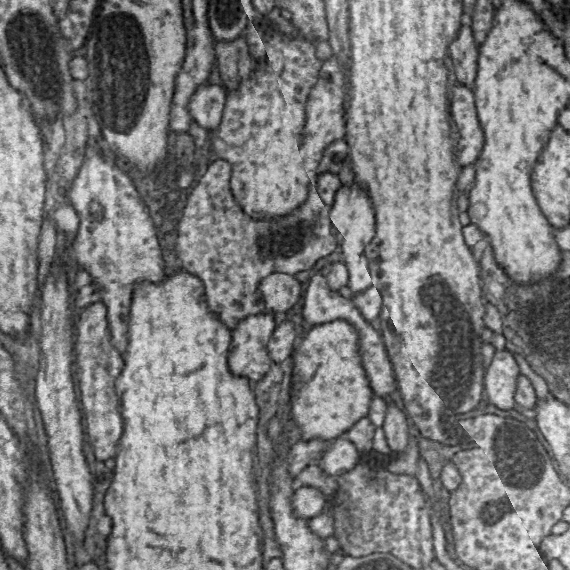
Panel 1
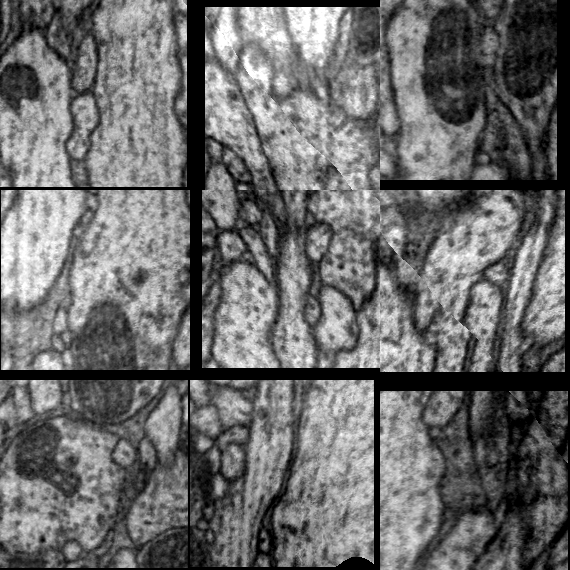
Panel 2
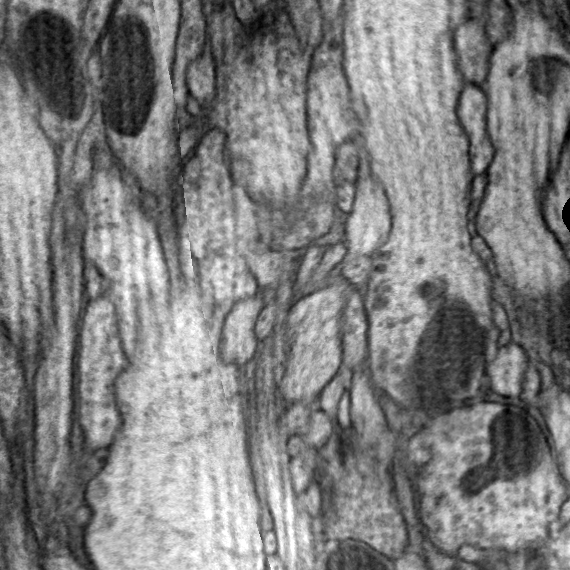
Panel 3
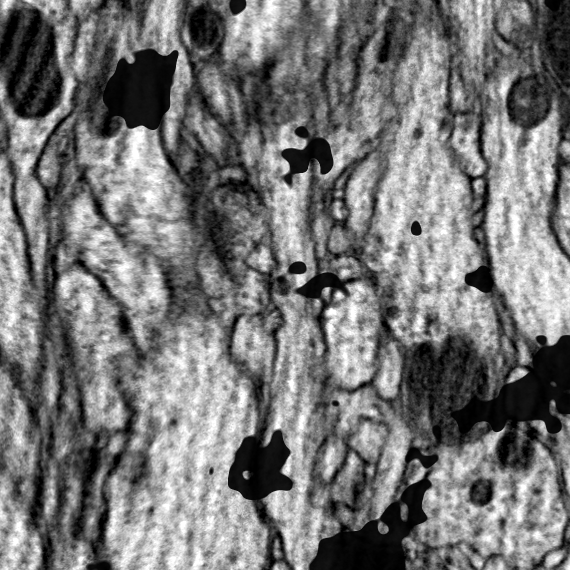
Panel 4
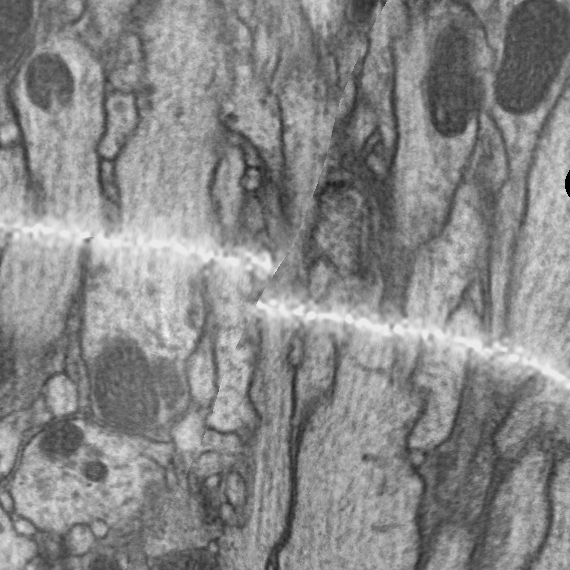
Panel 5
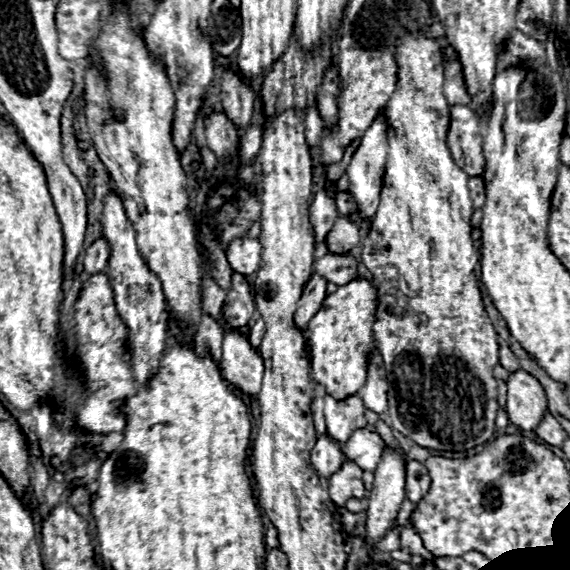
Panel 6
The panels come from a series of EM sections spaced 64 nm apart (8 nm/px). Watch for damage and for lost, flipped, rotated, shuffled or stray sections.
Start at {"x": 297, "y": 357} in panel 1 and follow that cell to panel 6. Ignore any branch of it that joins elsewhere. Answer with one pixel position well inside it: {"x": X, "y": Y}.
{"x": 341, "y": 334}

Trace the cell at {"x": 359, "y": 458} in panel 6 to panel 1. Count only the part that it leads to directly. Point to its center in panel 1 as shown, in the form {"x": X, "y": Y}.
{"x": 341, "y": 456}

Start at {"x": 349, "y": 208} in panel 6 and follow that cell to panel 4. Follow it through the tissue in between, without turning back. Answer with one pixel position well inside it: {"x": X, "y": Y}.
{"x": 338, "y": 212}

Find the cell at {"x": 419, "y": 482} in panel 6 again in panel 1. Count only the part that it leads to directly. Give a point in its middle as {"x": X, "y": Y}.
{"x": 451, "y": 478}

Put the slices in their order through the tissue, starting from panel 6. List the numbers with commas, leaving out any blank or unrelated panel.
6, 4, 5, 2, 3, 1

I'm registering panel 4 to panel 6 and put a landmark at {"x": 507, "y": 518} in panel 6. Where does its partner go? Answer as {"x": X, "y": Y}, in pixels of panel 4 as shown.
{"x": 494, "y": 509}

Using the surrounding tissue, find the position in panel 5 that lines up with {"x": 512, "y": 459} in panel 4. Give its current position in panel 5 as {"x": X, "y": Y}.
{"x": 67, "y": 446}

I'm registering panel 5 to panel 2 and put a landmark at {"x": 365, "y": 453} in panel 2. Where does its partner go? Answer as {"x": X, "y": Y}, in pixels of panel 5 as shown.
{"x": 353, "y": 501}

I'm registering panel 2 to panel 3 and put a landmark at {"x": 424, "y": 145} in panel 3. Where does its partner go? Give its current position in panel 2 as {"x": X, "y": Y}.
{"x": 133, "y": 137}

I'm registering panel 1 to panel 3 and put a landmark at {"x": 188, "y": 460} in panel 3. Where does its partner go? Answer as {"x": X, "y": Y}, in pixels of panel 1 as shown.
{"x": 181, "y": 468}

